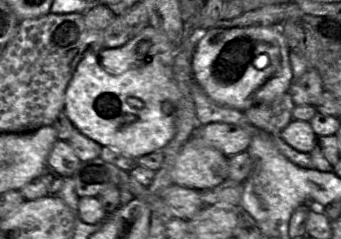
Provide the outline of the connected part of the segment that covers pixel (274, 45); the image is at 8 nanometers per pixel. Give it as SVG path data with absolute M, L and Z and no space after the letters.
M279 25L211 28L196 44L193 57L195 80L215 103L246 111L288 92L293 81L290 47Z

